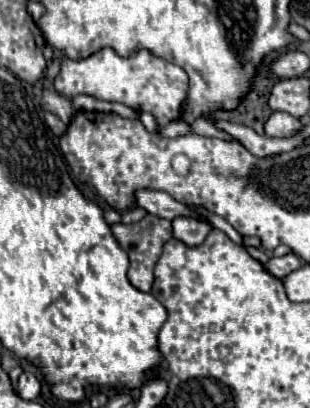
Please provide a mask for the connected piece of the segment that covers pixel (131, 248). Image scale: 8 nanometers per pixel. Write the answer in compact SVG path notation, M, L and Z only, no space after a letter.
M146 214L140 222L134 224L122 224L122 222L112 224L112 232L130 258L130 270L128 270L130 284L142 292L150 292L154 284L154 266L162 254L162 246L172 238L172 222Z

